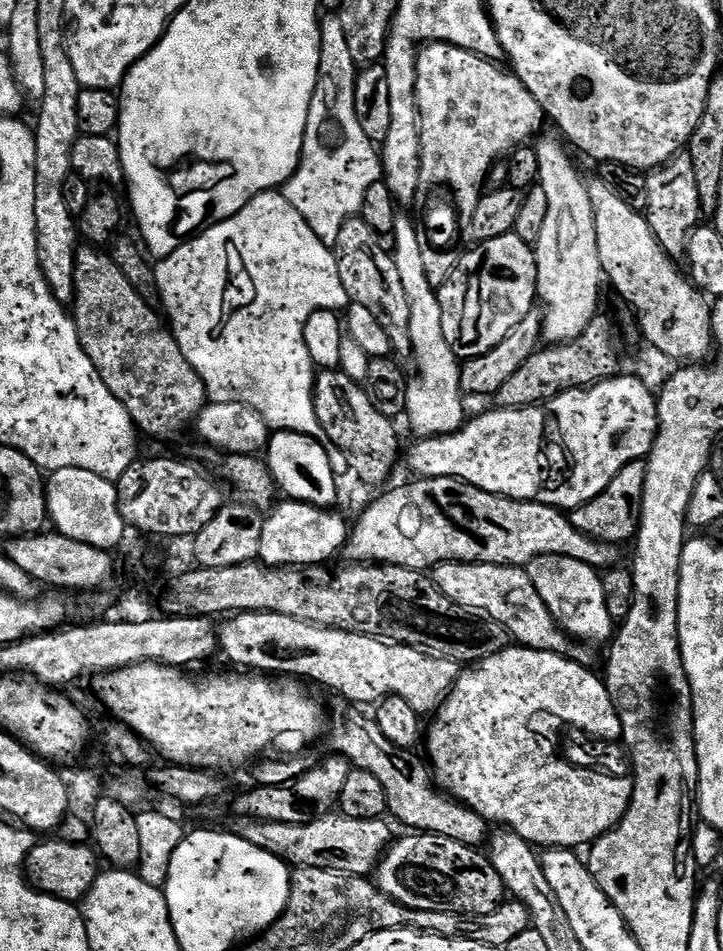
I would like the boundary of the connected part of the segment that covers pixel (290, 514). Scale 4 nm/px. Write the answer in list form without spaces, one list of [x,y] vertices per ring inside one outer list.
[[[285,499],[267,513],[262,526],[262,546],[258,560],[270,568],[324,566],[329,563],[331,556],[341,555],[349,535],[350,524],[336,510],[315,508],[297,500]]]

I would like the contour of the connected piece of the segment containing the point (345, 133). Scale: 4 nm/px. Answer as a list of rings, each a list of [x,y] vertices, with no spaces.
[[[328,14],[320,21],[320,65],[310,114],[306,118],[306,138],[298,170],[283,185],[282,194],[306,218],[324,245],[335,249],[338,234],[348,220],[357,219],[366,199],[366,190],[381,183],[382,156],[377,145],[366,138],[356,113],[358,66],[346,43],[339,15]]]

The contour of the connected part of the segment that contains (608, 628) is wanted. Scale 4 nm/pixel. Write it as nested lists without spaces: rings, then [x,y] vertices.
[[[539,556],[526,566],[530,582],[534,582],[534,590],[542,594],[542,602],[546,602],[546,610],[556,619],[563,632],[573,640],[585,645],[607,645],[614,636],[614,622],[610,618],[610,610],[606,610],[606,594],[602,594],[602,576],[586,562],[578,562],[565,556]]]

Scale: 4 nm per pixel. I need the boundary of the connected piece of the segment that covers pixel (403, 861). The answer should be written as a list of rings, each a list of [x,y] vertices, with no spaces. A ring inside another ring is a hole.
[[[404,834],[384,853],[375,873],[374,880],[380,891],[402,906],[414,910],[431,912],[453,912],[459,916],[481,916],[498,910],[505,903],[506,889],[498,870],[494,870],[491,859],[483,851],[468,844],[454,842],[454,838],[431,834]]]

